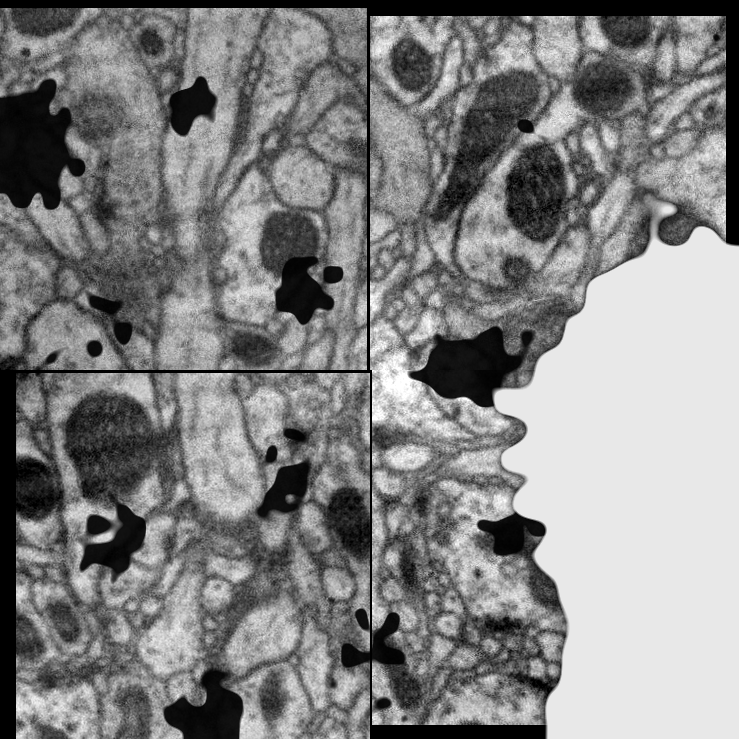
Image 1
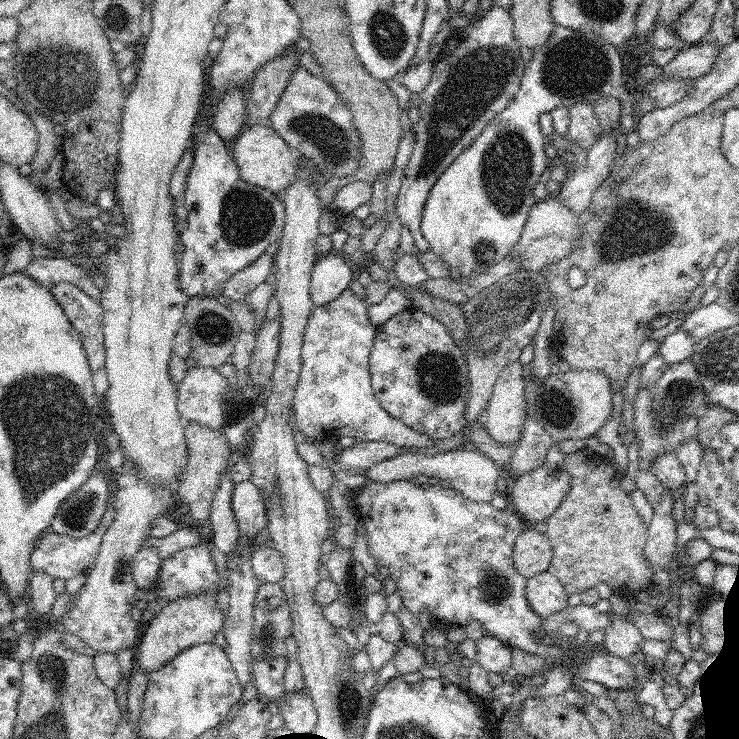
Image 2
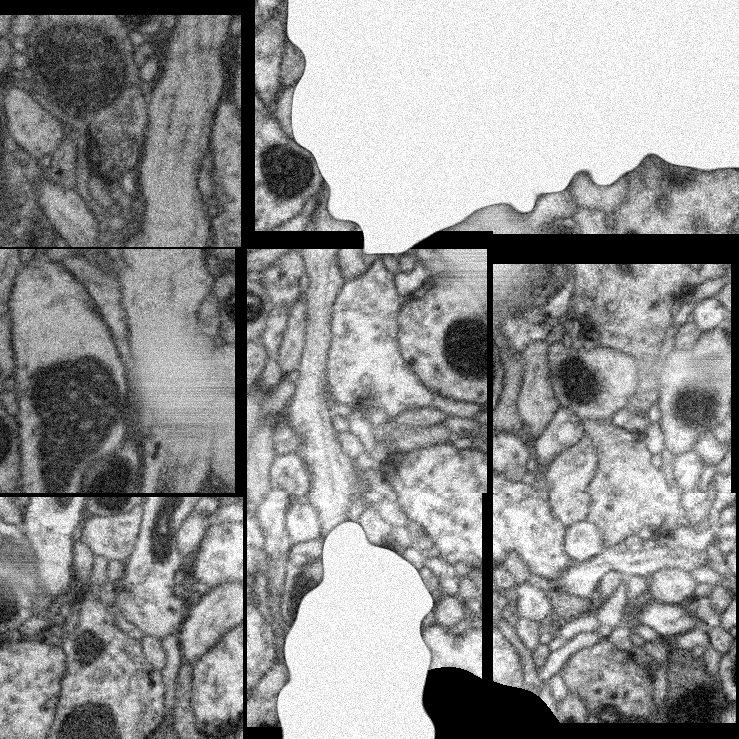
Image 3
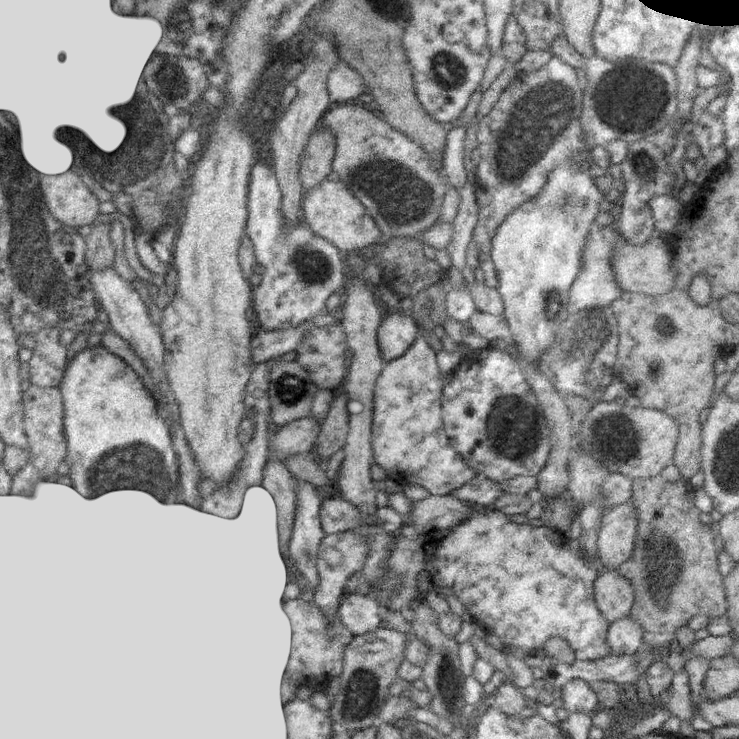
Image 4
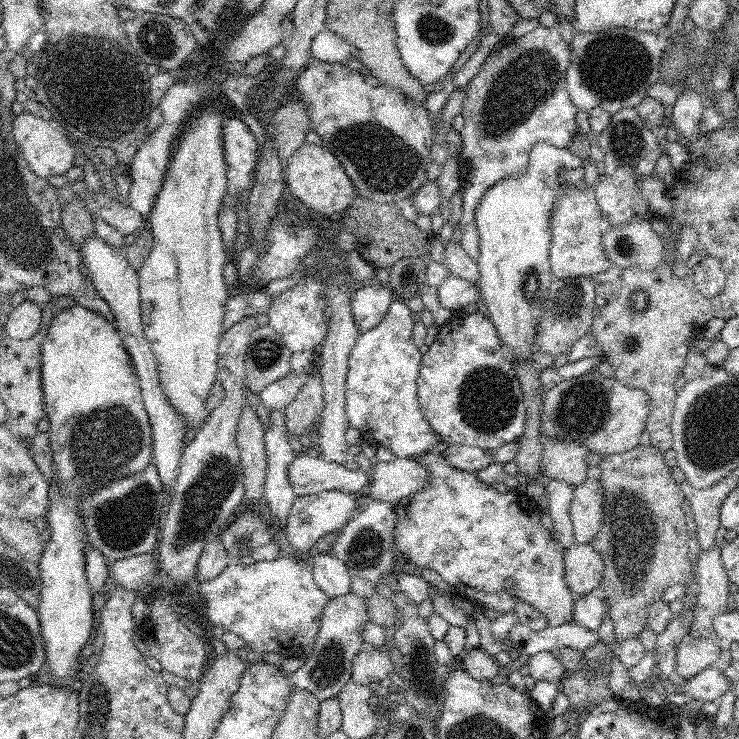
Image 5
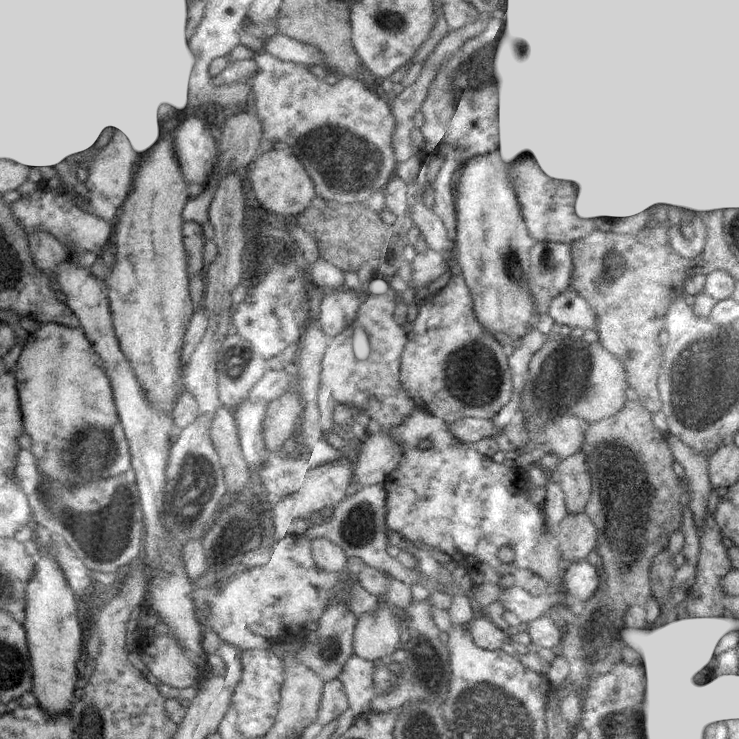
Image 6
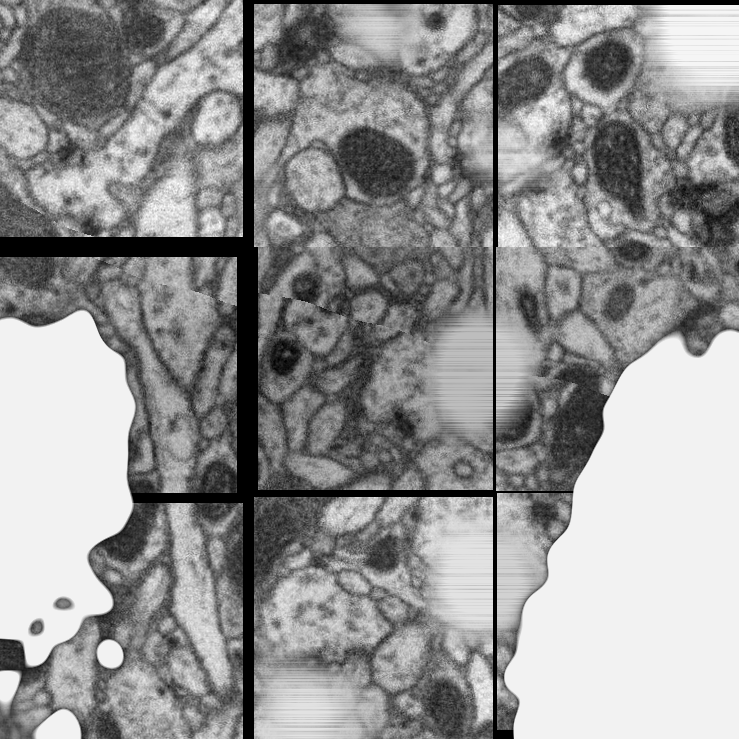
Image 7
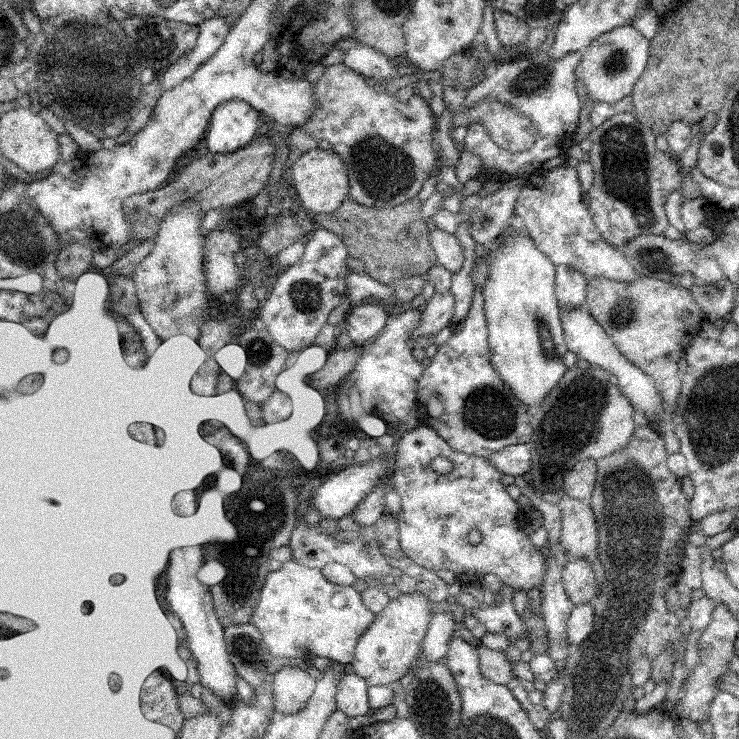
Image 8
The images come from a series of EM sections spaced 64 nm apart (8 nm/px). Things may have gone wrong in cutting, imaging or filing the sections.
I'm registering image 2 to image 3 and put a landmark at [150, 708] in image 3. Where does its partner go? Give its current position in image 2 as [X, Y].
[104, 729]

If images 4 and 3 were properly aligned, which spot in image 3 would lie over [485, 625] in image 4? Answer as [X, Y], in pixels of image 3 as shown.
[431, 535]

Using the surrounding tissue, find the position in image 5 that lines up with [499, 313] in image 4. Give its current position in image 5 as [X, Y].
[477, 280]

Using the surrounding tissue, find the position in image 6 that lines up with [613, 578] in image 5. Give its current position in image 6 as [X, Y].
[608, 541]

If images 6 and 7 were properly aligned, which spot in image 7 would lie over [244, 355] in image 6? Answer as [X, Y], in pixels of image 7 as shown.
[295, 352]

